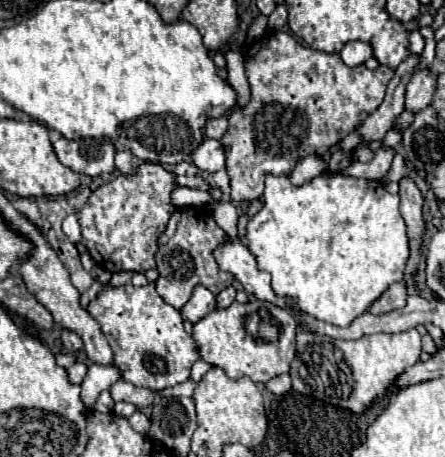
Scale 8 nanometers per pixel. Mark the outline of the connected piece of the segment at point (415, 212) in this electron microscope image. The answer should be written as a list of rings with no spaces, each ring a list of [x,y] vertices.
[[[410,176],[400,180],[400,212],[406,220],[408,226],[408,236],[410,236],[410,260],[406,266],[406,274],[404,274],[404,282],[408,284],[408,294],[416,294],[416,288],[410,284],[412,272],[418,270],[420,260],[422,260],[422,252],[420,252],[420,242],[422,242],[422,194],[418,190],[418,186],[414,184],[414,180]]]

